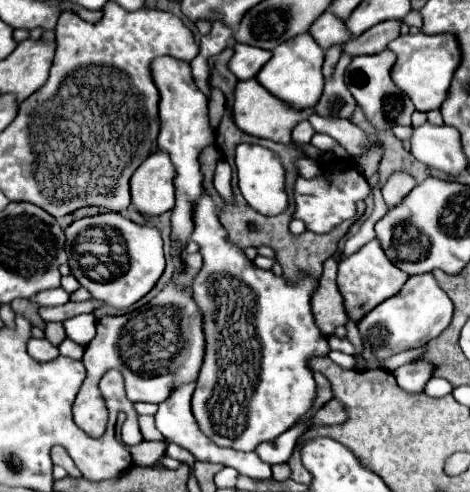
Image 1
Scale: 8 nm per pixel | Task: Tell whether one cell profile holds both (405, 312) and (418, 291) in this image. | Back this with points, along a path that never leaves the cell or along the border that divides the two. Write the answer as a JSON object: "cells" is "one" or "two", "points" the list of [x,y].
{"cells":"one","points":[[418,306]]}

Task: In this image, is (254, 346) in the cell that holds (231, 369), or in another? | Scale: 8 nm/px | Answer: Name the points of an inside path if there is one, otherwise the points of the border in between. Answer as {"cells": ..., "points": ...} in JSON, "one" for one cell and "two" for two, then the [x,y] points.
{"cells":"one","points":[[251,365]]}

